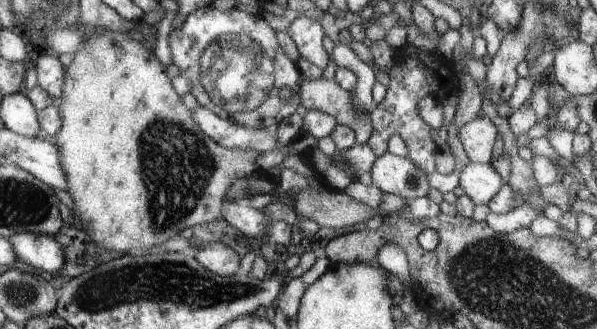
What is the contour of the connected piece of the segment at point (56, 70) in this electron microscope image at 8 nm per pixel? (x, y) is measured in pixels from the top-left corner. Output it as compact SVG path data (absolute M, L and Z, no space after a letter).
M41 52L36 60L35 70L37 71L37 84L58 99L62 95L62 88L66 80L66 71L58 55Z

